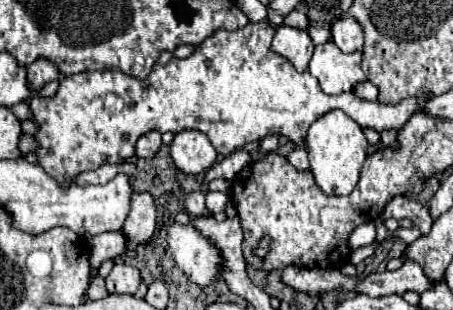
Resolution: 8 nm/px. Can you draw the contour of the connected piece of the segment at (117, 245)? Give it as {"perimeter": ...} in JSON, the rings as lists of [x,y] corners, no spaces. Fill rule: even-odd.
{"perimeter":[[[115,230],[115,232],[103,232],[95,238],[89,240],[89,248],[91,248],[91,266],[95,270],[101,268],[101,264],[105,260],[113,260],[115,256],[125,252],[125,244],[127,238],[123,234],[123,230]]]}

